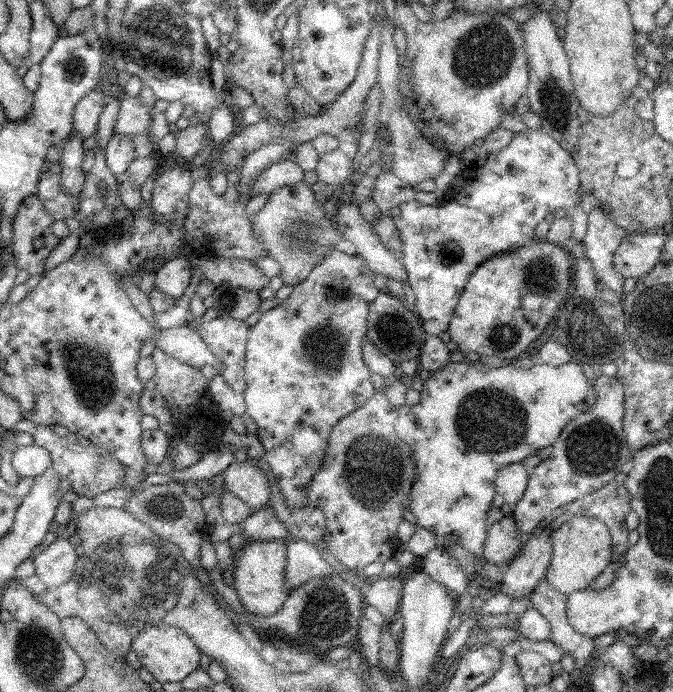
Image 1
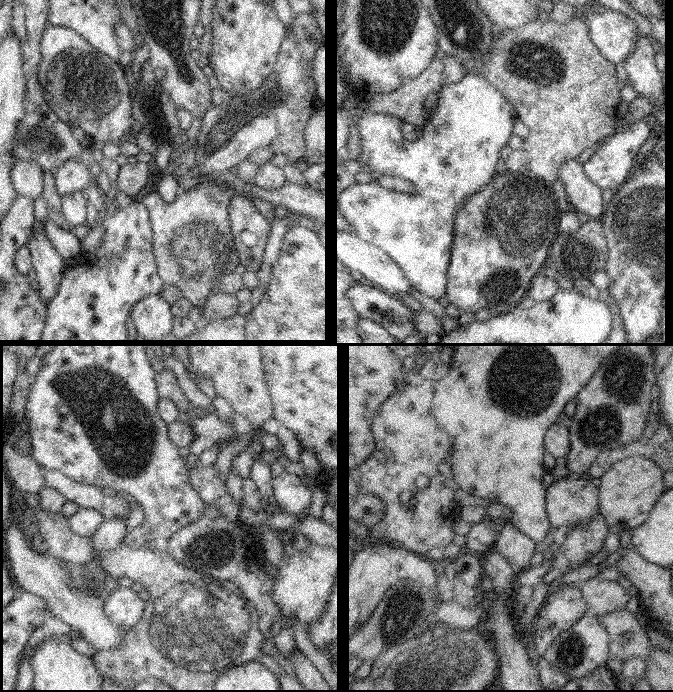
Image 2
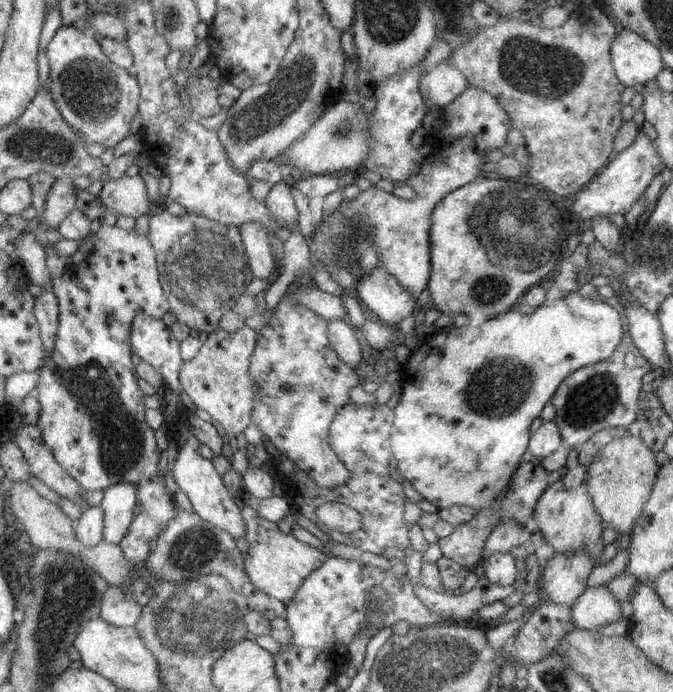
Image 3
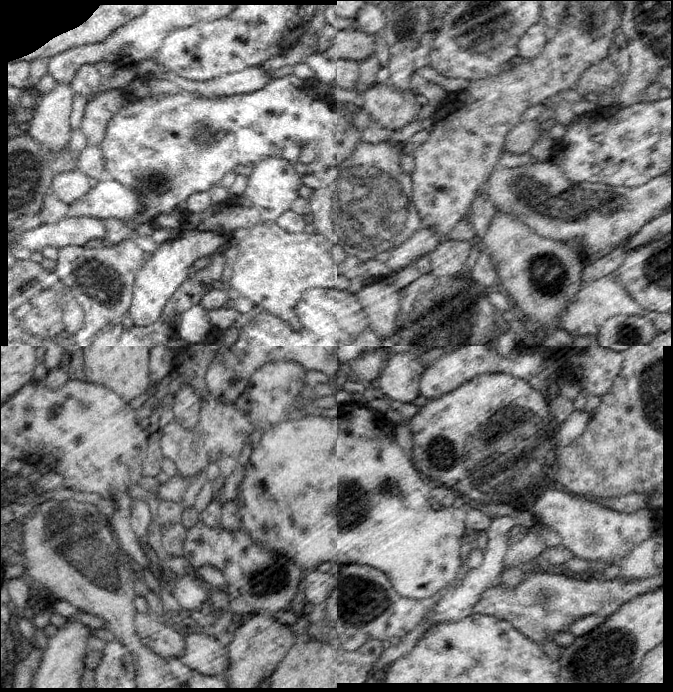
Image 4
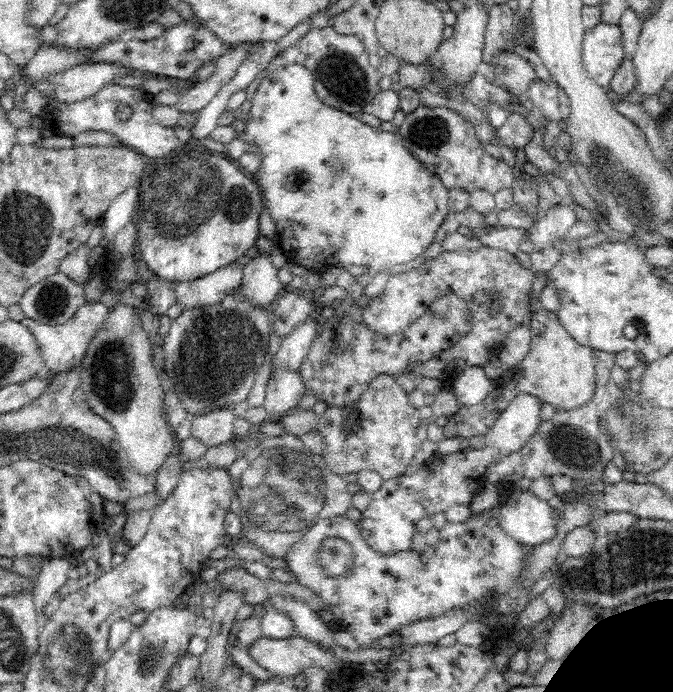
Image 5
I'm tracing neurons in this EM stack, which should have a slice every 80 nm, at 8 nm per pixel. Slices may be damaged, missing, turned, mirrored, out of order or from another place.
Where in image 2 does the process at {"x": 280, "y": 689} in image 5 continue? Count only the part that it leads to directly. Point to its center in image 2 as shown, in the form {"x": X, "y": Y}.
{"x": 29, "y": 177}

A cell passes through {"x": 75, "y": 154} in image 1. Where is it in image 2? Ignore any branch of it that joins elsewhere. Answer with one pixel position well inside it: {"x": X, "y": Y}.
{"x": 49, "y": 263}

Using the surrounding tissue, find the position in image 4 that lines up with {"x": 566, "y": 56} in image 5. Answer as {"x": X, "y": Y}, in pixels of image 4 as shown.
{"x": 146, "y": 672}

